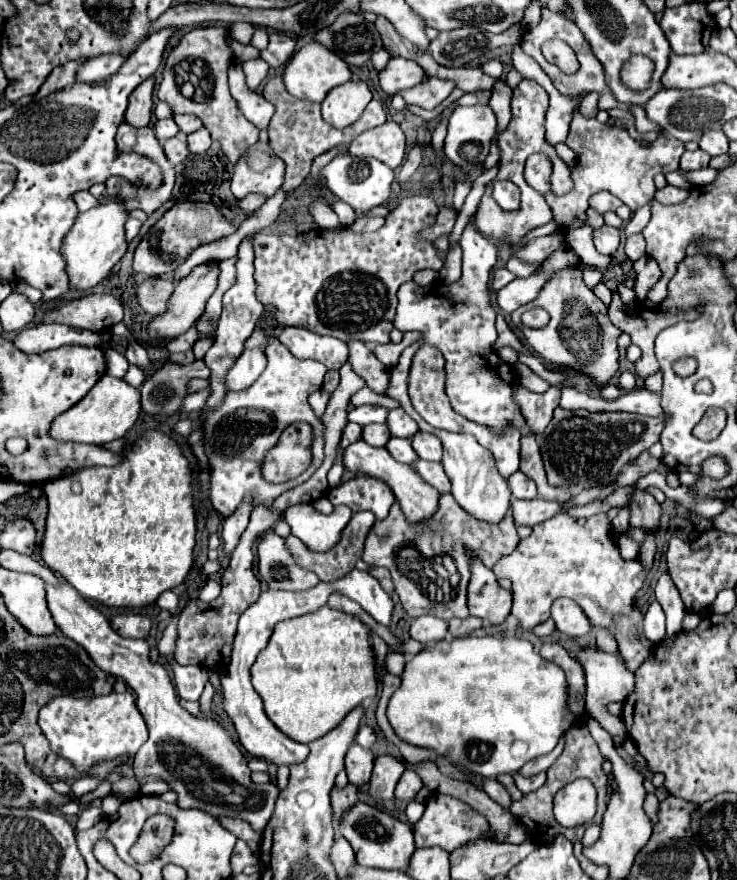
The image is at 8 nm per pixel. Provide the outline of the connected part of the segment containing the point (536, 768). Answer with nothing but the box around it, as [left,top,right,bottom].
[520,736,564,776]

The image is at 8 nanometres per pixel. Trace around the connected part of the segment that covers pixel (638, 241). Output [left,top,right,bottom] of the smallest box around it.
[624,234,646,261]

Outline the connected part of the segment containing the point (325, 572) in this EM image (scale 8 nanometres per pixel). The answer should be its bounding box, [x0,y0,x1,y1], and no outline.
[286,511,376,582]

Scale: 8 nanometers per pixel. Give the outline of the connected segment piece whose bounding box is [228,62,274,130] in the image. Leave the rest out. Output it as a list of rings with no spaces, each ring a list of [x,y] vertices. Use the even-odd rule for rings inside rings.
[[[240,62],[232,64],[230,66],[230,92],[234,96],[234,100],[238,102],[238,108],[240,112],[252,122],[256,124],[260,130],[268,126],[272,114],[274,114],[274,106],[270,102],[264,100],[264,96],[260,94],[254,94],[248,90],[246,82],[244,82],[244,72],[242,72],[242,66]]]

